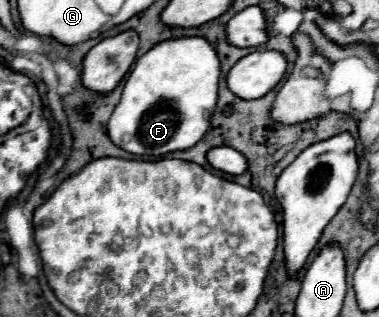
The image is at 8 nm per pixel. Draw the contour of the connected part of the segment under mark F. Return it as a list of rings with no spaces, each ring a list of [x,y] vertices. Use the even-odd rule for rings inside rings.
[[[178,38],[156,44],[136,60],[122,98],[108,122],[110,140],[136,156],[164,156],[192,148],[208,130],[218,100],[220,60],[204,38]]]

